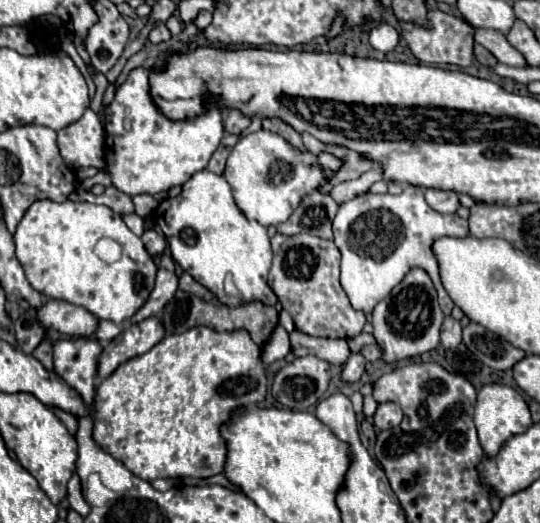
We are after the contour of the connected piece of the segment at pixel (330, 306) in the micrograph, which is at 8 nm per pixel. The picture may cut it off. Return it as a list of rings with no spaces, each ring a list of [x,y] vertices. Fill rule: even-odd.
[[[276,234],[272,238],[272,250],[274,260],[268,284],[300,332],[318,338],[354,338],[362,332],[366,316],[350,306],[338,282],[340,252],[332,240],[312,234]]]

